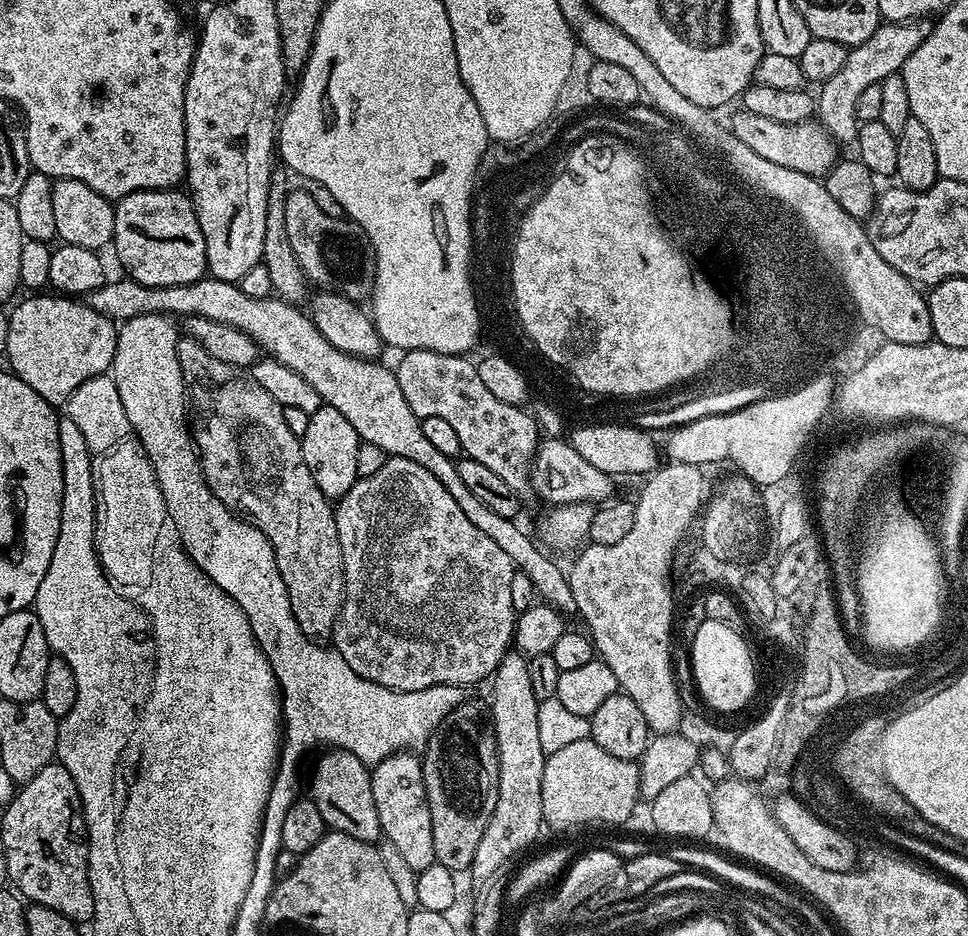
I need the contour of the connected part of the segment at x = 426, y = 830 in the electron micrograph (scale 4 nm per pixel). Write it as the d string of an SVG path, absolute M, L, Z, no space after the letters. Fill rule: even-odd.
M401 750L388 756L371 769L374 806L378 806L378 822L384 840L394 842L410 870L421 872L436 863L434 830L430 830L430 806L424 785L424 765L419 755Z

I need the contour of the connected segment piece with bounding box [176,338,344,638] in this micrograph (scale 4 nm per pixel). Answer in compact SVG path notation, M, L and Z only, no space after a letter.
M177 339L176 357L182 366L192 439L210 490L231 512L266 534L300 631L310 638L331 637L344 601L336 513L302 458L300 437L286 426L284 405L270 398L247 371L218 362L194 339Z

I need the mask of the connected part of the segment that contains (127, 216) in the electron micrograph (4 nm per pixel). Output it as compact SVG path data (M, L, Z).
M142 190L115 201L111 247L127 275L147 288L182 286L205 279L208 272L206 242L198 226L191 195L184 190Z

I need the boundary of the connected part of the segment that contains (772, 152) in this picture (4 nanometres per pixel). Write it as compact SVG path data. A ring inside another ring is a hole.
M740 108L732 118L730 130L740 142L745 143L756 154L761 154L762 158L767 158L770 162L777 163L778 166L798 170L800 173L810 176L825 175L838 159L836 141L814 120L802 123L773 122L768 118L761 118L758 114L751 114L750 111Z

